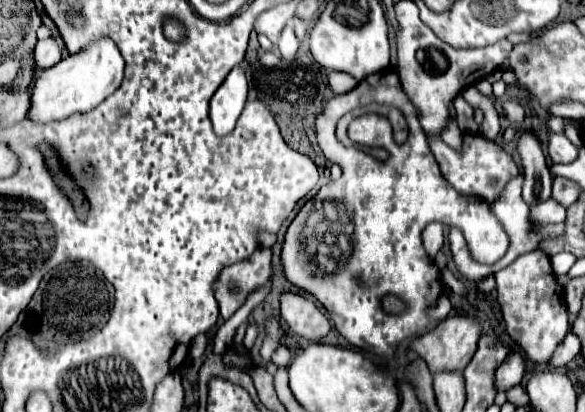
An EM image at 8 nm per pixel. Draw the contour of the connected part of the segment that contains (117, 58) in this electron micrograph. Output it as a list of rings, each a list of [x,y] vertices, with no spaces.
[[[101,38],[89,48],[81,50],[79,54],[67,56],[59,64],[39,72],[31,88],[29,120],[37,124],[45,124],[53,120],[63,120],[77,112],[93,110],[97,104],[101,104],[107,96],[111,96],[119,88],[123,80],[123,66],[125,62],[115,42]]]

